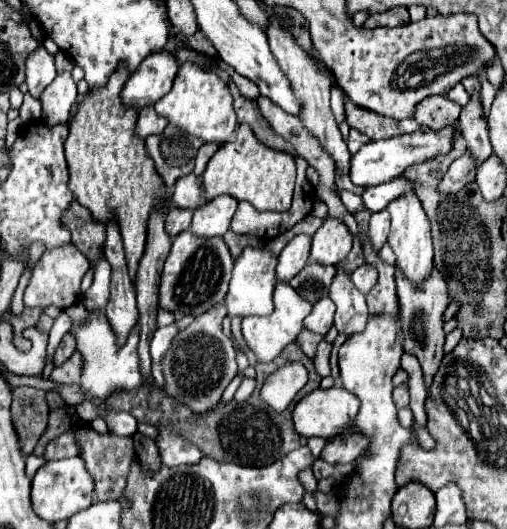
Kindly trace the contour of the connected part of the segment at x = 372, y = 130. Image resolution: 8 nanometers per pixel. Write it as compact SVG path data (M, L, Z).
M345 96L345 114L347 114L347 122L351 128L367 134L371 140L381 140L381 138L393 138L393 136L401 136L405 134L395 120L379 116L375 112L367 112L365 108L355 108L355 104L351 104Z

